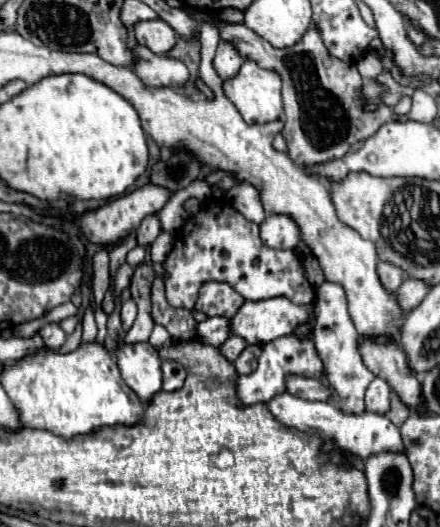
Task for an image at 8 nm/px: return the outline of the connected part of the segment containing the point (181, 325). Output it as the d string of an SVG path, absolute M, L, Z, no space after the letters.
M155 277L151 287L151 317L155 323L163 325L173 341L195 339L195 321L189 309L175 309L167 303L163 291L163 279Z

